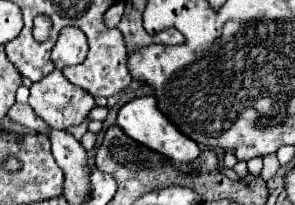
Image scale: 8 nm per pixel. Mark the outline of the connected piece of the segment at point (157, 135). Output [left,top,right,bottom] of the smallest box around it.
[116,95,200,163]

